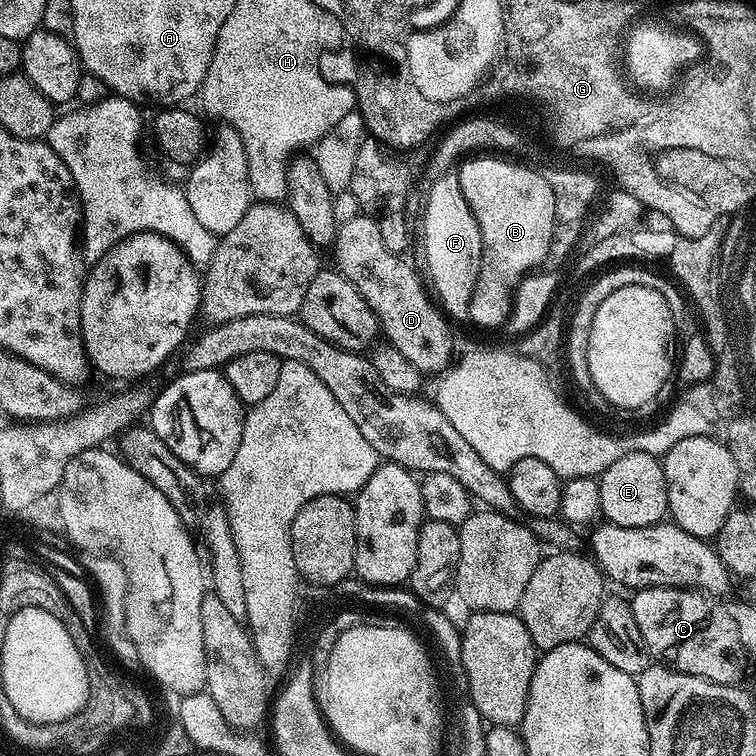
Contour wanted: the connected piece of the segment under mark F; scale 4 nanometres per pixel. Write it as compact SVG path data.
M455 171L445 172L427 187L428 201L424 204L424 260L428 263L429 274L432 275L431 287L439 307L453 321L456 319L464 322L470 314L470 298L474 290L470 272L480 272L484 249L482 234L462 194L460 177Z

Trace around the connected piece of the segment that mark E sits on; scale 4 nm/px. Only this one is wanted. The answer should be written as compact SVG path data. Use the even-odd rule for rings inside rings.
M627 452L599 477L603 519L609 524L641 528L661 523L669 515L666 468L657 457L645 452Z

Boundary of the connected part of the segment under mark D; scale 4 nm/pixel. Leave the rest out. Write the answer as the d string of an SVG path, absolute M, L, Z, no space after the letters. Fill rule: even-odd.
M367 214L350 218L350 222L337 227L335 248L338 270L355 286L358 294L366 298L380 322L387 343L394 345L398 354L402 354L402 358L406 358L406 362L410 362L422 374L443 373L453 359L449 321L430 295L426 284L424 289L419 274L403 260L405 257L386 250L380 221Z

